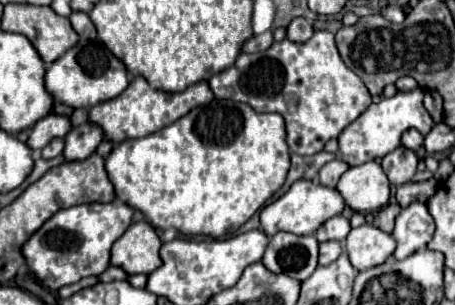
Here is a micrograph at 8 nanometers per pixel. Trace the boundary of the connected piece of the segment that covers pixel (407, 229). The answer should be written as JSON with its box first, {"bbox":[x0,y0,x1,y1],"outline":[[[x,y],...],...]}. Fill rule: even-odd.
{"bbox":[391,201,435,259],"outline":[[[419,201],[411,203],[409,207],[401,209],[401,213],[395,219],[395,229],[391,231],[391,237],[395,239],[397,247],[393,251],[393,257],[405,259],[417,249],[427,247],[433,233],[435,233],[435,223],[425,203]]]}

